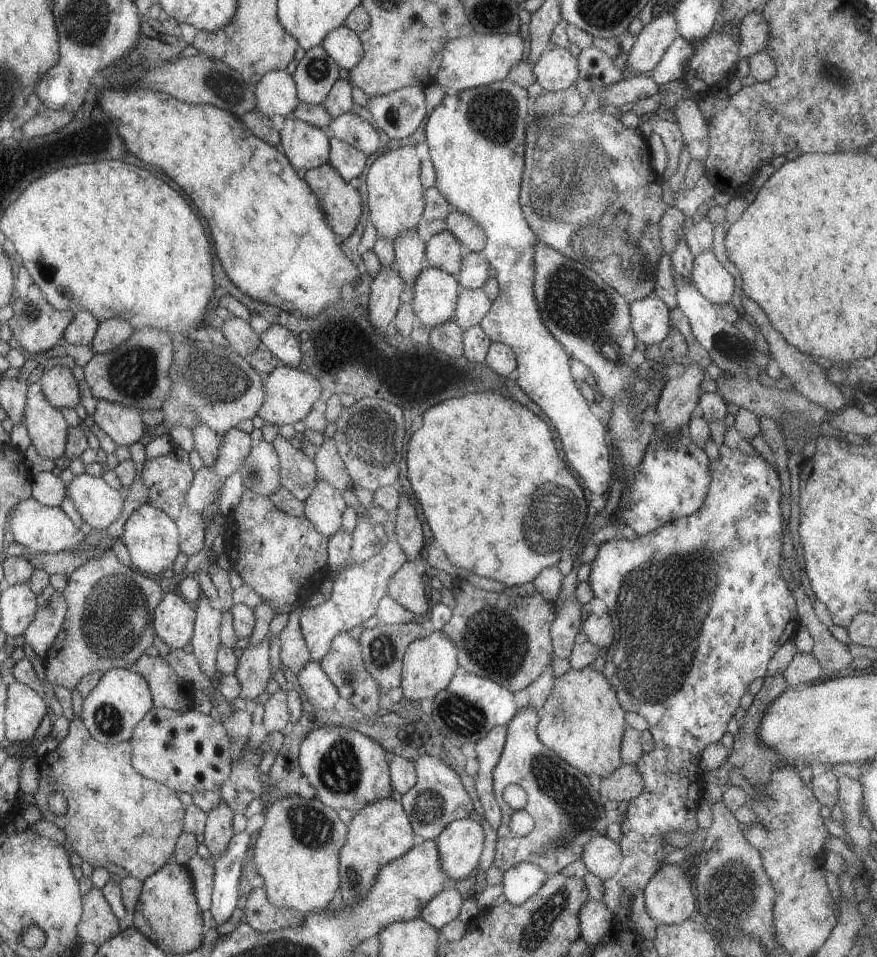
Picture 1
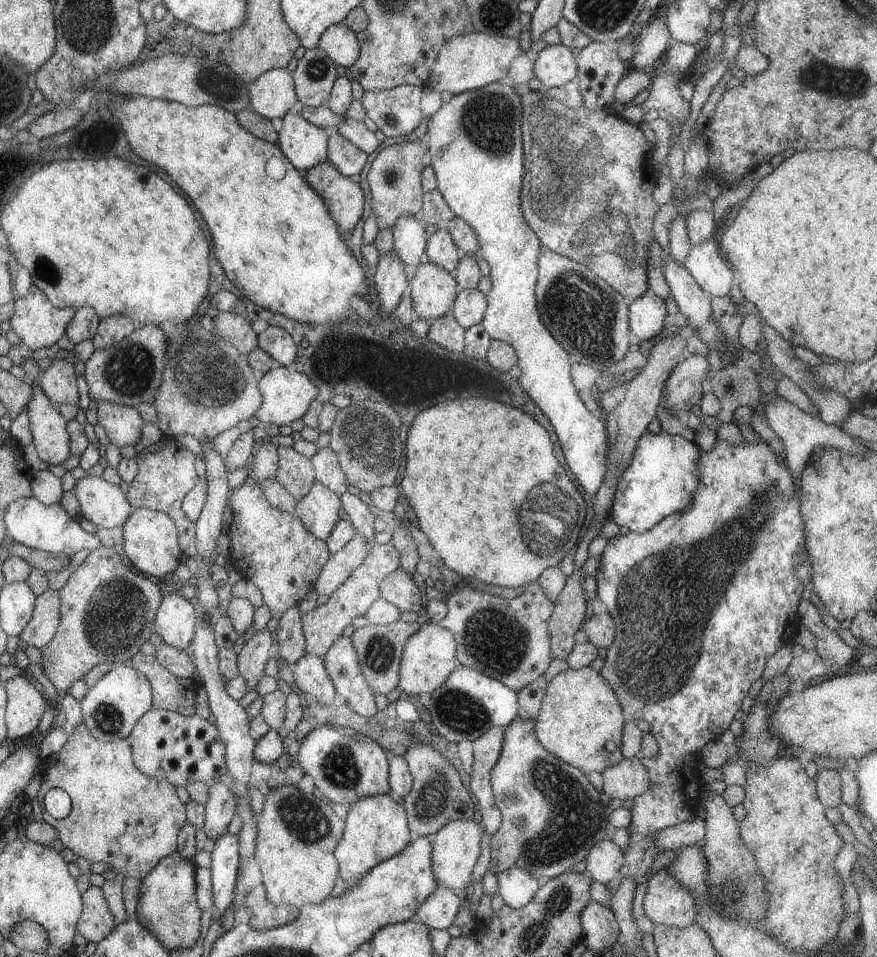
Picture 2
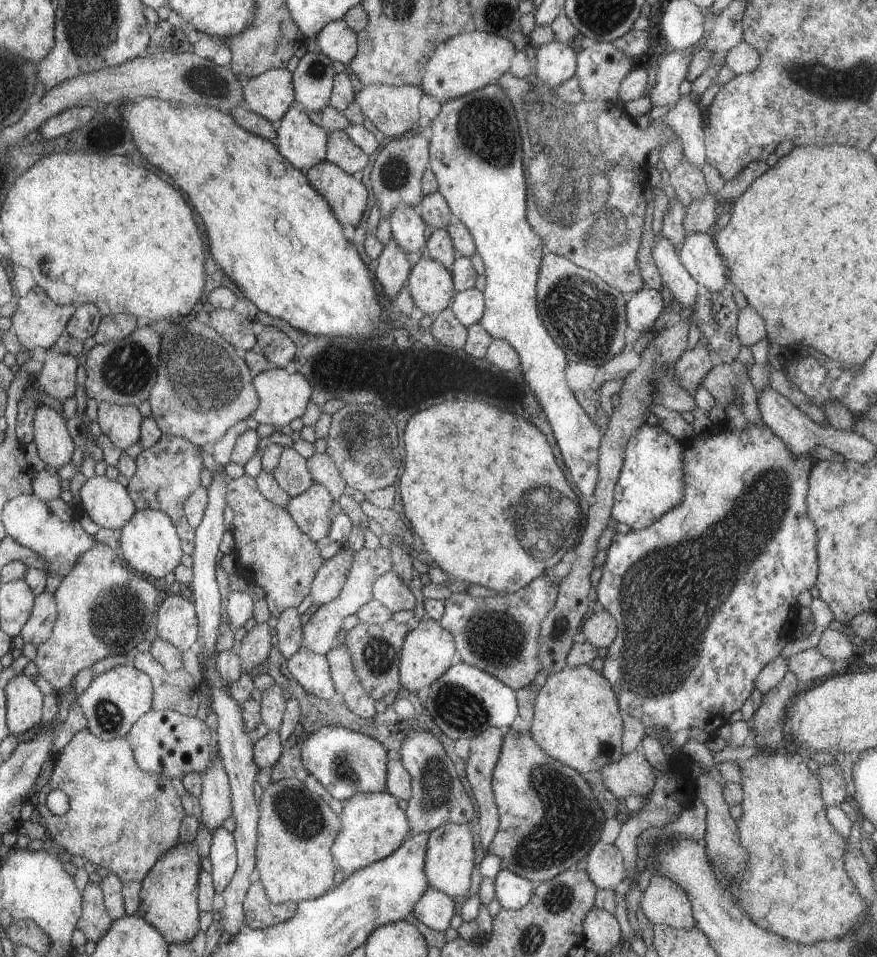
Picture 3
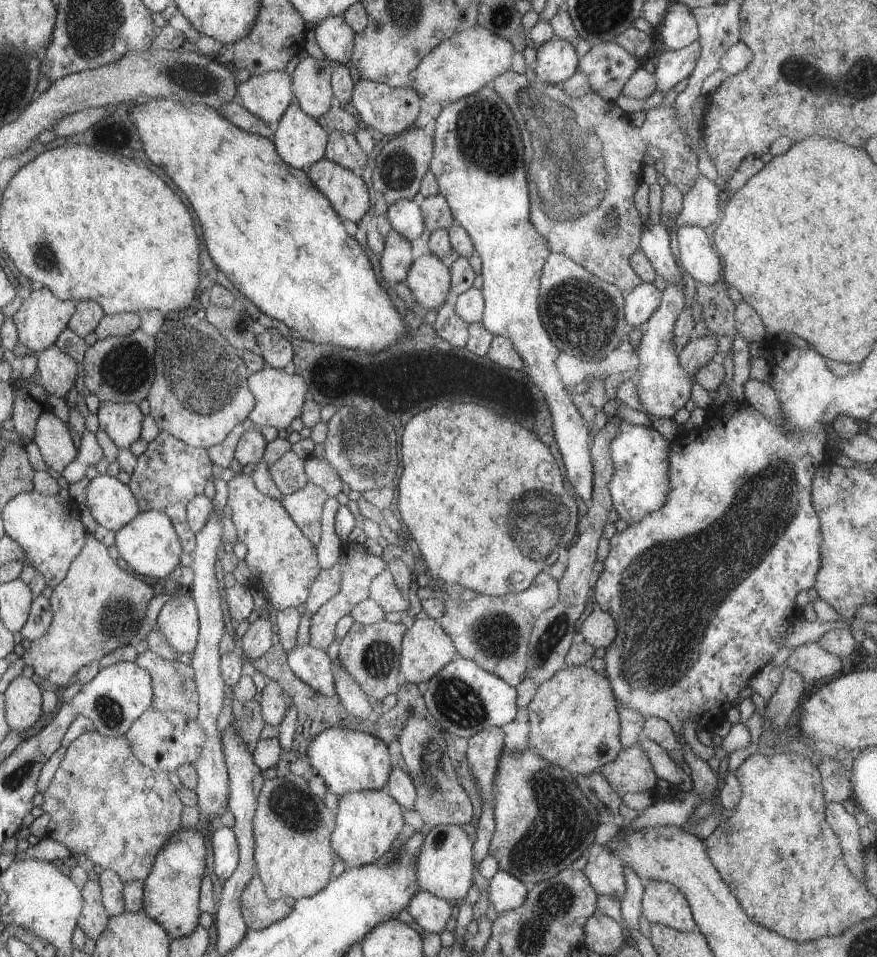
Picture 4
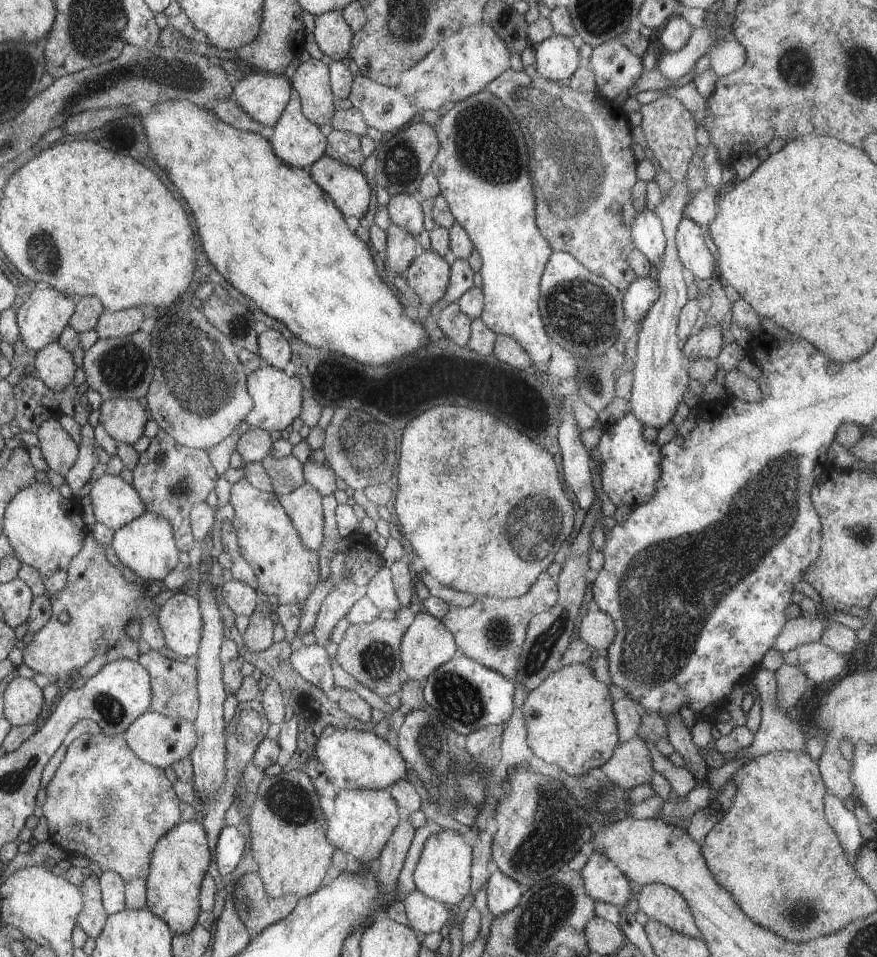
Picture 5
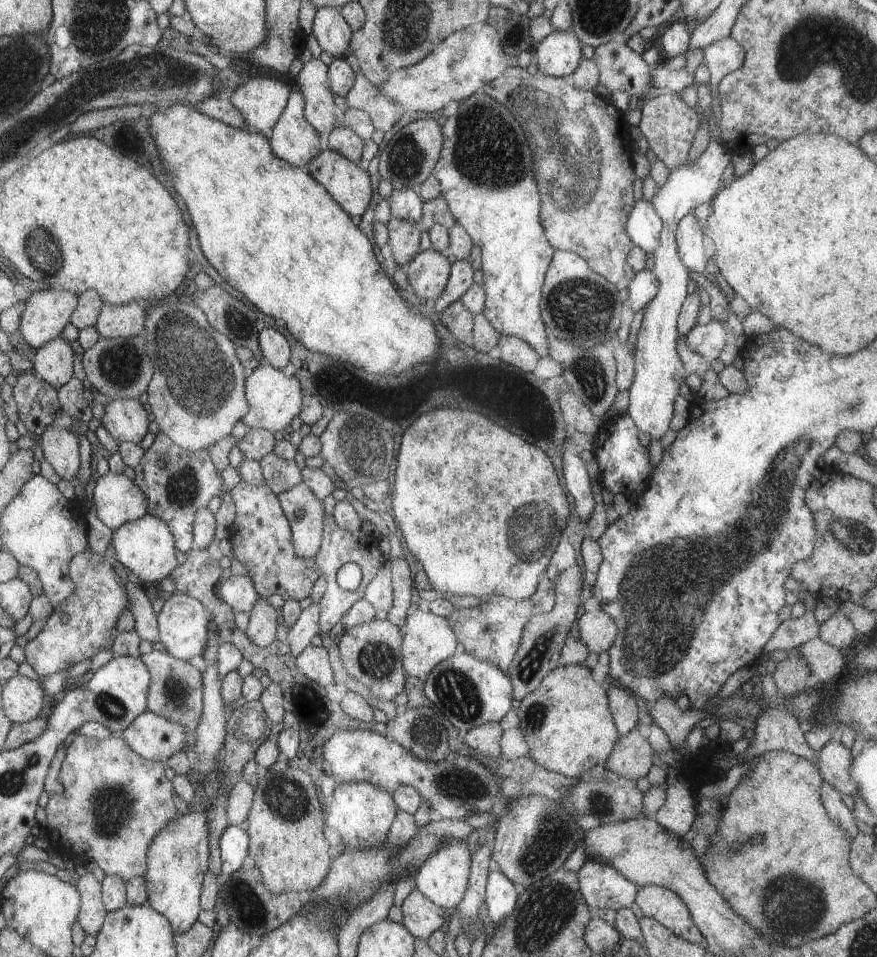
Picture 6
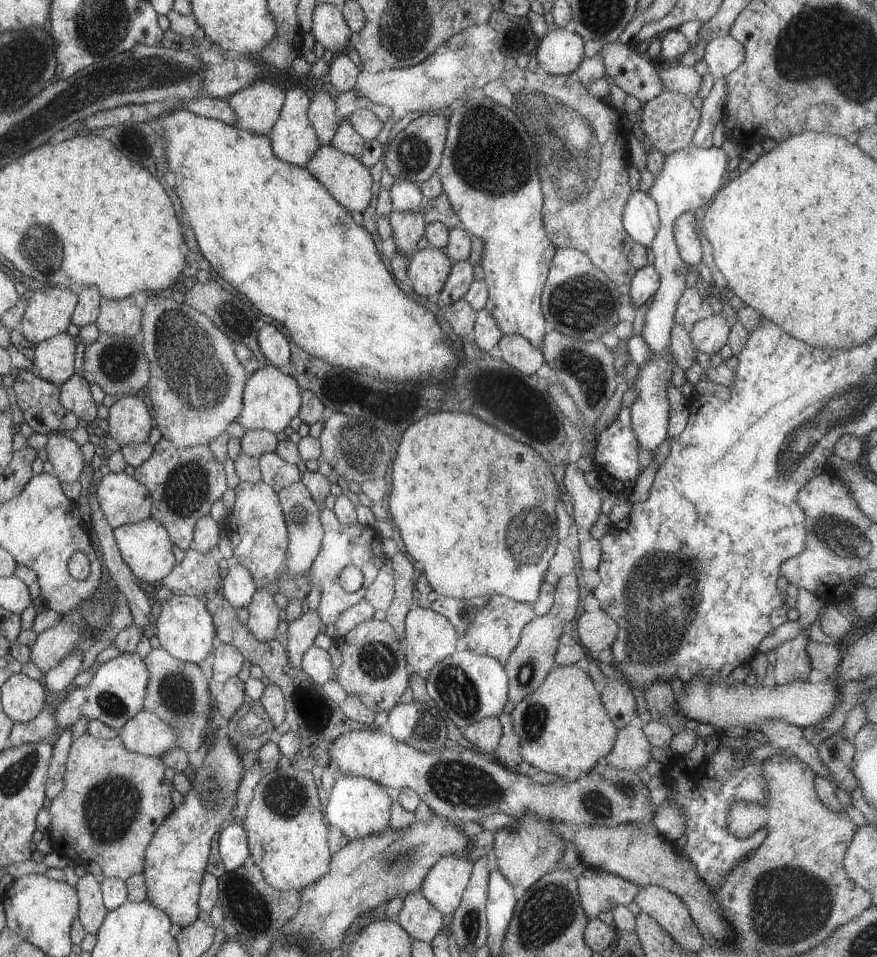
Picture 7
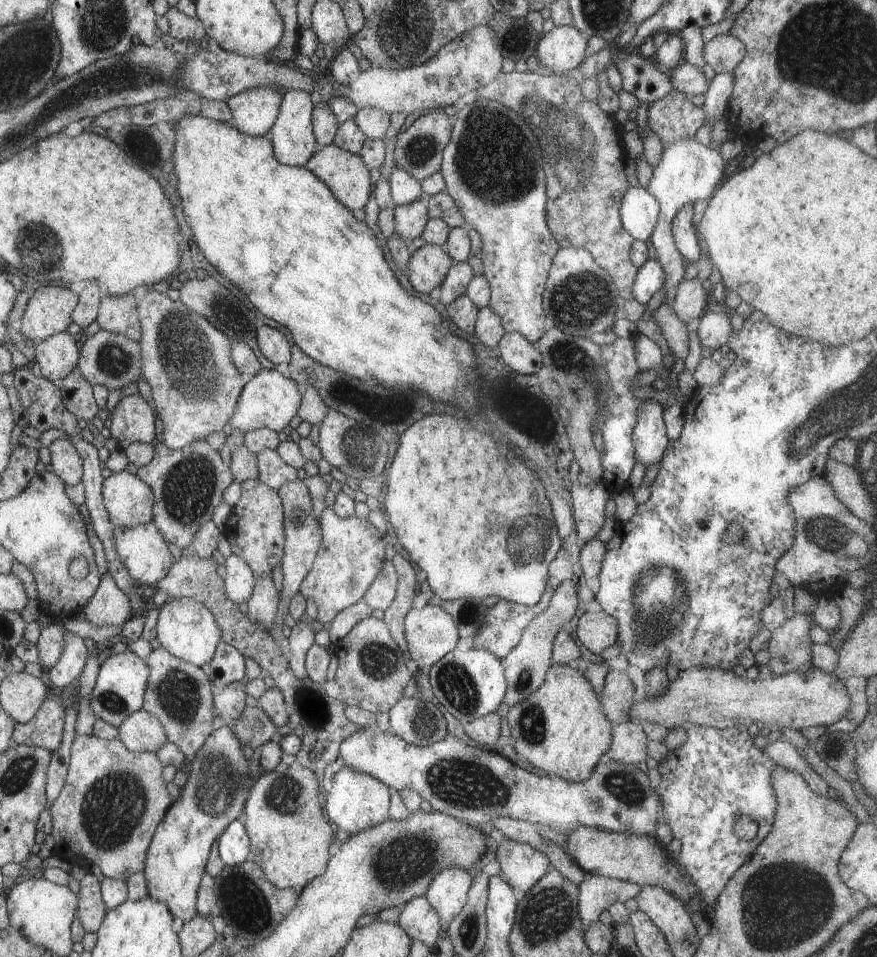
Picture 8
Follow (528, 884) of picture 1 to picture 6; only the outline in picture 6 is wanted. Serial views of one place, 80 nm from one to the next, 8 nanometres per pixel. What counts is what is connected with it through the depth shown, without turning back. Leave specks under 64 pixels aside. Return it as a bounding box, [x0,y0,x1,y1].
[484,871,518,927]

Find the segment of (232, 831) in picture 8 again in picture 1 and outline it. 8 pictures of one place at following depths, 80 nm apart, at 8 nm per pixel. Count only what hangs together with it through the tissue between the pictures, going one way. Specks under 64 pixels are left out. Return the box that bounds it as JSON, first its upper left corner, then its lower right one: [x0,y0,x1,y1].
[211,831,252,927]

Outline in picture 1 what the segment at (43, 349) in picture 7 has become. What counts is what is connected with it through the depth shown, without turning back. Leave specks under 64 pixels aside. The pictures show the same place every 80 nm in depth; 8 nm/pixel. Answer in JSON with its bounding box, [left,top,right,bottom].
[38,365,81,409]

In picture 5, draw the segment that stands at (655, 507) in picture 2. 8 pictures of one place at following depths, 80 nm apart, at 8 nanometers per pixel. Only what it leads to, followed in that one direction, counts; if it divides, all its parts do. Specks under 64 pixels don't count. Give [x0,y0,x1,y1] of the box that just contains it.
[598,414,660,510]

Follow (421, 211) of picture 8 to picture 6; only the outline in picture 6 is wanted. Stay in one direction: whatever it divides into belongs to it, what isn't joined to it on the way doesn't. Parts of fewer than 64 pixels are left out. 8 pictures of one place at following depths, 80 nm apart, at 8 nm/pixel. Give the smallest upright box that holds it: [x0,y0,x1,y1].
[387,218,421,268]

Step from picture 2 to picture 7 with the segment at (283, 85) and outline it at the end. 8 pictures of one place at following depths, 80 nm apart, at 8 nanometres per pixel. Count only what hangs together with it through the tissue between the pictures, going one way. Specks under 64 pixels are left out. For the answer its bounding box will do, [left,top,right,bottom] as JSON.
[228,80,284,135]

